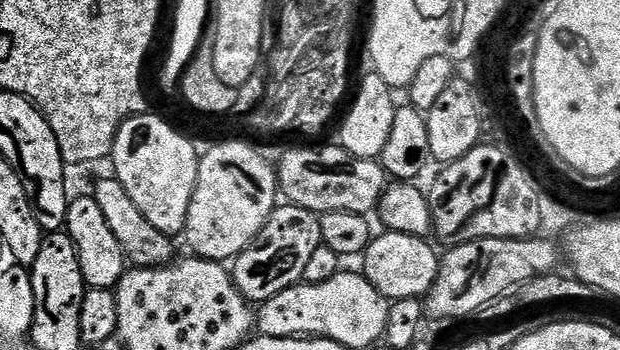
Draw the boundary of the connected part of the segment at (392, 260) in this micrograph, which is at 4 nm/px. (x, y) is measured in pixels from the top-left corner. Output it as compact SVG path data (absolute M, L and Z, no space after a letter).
M383 230L381 234L375 234L371 238L370 248L365 251L364 258L361 260L363 261L361 270L366 280L376 285L378 292L391 301L422 299L429 295L438 277L439 252L434 252L427 240L408 237L408 233Z

